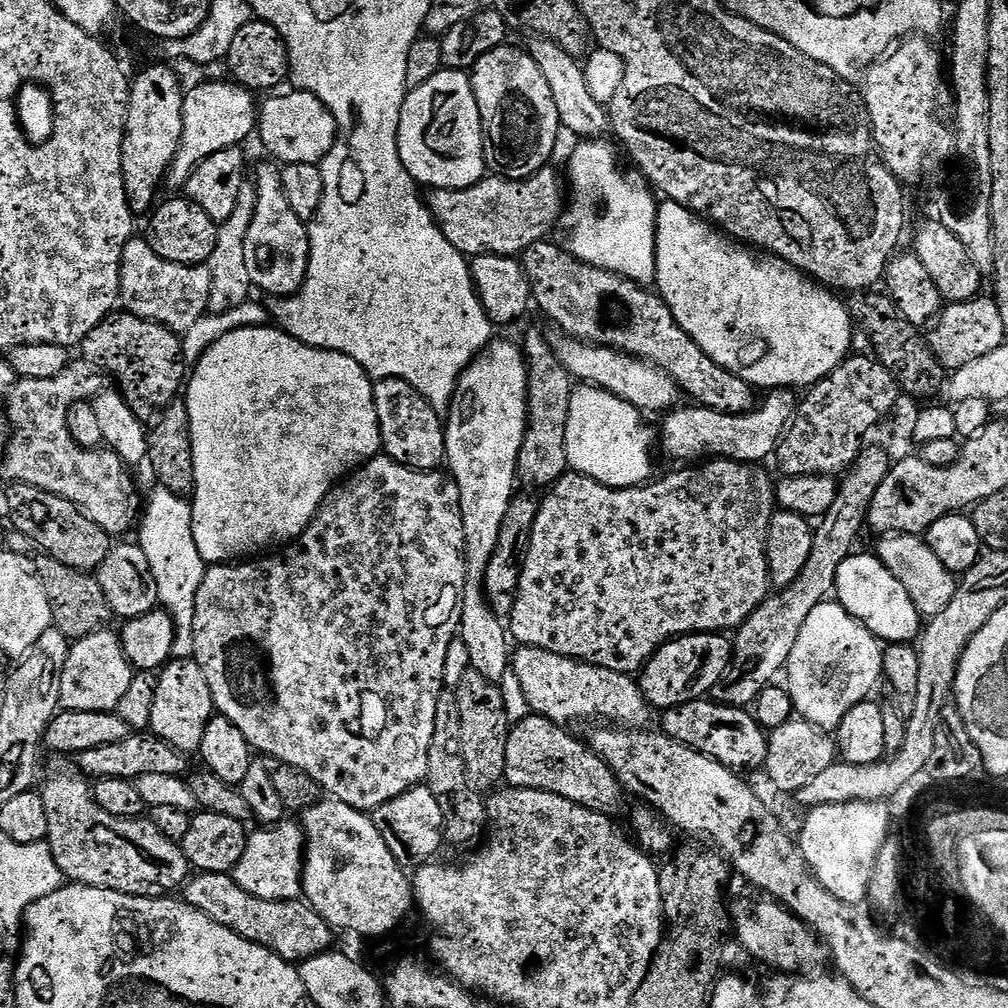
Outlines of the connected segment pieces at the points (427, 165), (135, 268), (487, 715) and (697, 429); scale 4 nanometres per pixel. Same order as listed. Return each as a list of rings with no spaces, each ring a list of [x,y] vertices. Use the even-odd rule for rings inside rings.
[[[442,70],[405,95],[398,150],[402,166],[425,189],[462,190],[484,179],[484,131],[468,72]]]
[[[134,238],[122,254],[120,267],[120,304],[123,311],[138,318],[164,324],[170,331],[182,334],[208,312],[210,302],[210,270],[207,264],[182,266],[158,258],[147,239]]]
[[[472,667],[462,674],[462,682],[454,689],[458,702],[458,722],[461,726],[462,758],[468,779],[477,789],[492,790],[504,780],[506,770],[506,738],[510,727],[502,702],[499,683],[482,678]]]
[[[772,390],[763,397],[762,403],[741,416],[727,416],[712,408],[677,407],[663,417],[664,448],[680,462],[700,462],[705,458],[764,462],[771,457],[788,431],[798,407],[798,396],[792,390]]]

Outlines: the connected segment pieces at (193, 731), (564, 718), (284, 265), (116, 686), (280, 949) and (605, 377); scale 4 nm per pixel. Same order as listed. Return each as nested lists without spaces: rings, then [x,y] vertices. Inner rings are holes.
[[[195,659],[169,660],[156,682],[154,714],[150,729],[152,733],[170,742],[170,746],[174,746],[179,752],[196,754],[202,746],[202,734],[206,734],[206,726],[212,721],[213,715],[210,686],[206,686],[206,674],[202,674]]]
[[[523,646],[517,647],[510,656],[510,671],[514,674],[518,674],[518,683],[522,686],[522,694],[526,694],[526,702],[530,702],[533,713],[538,716],[544,716],[548,720],[554,721],[556,724],[563,724],[565,726],[572,726],[575,720],[600,720],[596,722],[611,722],[616,726],[627,726],[632,730],[640,730],[645,727],[644,724],[648,720],[650,715],[650,709],[648,704],[644,700],[644,695],[640,693],[640,685],[635,679],[627,672],[615,672],[614,670],[606,670],[602,666],[594,666],[588,664],[584,660],[575,660],[569,656],[559,656],[554,654],[550,650],[542,650],[541,648],[525,648]]]
[[[267,163],[257,166],[254,177],[258,202],[254,222],[250,222],[250,234],[246,234],[246,270],[250,270],[253,289],[260,291],[261,288],[268,298],[283,298],[295,296],[308,277],[308,224],[290,210],[280,177],[281,169],[275,163]]]
[[[101,630],[86,638],[75,641],[70,650],[70,658],[66,658],[66,670],[62,670],[62,694],[60,707],[65,712],[70,710],[94,710],[95,712],[115,712],[118,702],[126,695],[127,688],[134,675],[132,663],[124,657],[124,647],[115,631]]]
[[[201,872],[193,875],[182,889],[182,899],[191,908],[197,908],[202,914],[214,918],[222,926],[226,926],[234,934],[246,938],[252,944],[262,946],[271,952],[277,952],[280,957],[289,962],[303,962],[321,956],[323,952],[333,947],[332,936],[334,930],[318,915],[312,905],[303,899],[298,900],[267,900],[266,898],[254,898],[254,894],[246,894],[242,886],[232,879],[227,872]]]
[[[563,334],[553,335],[551,342],[558,362],[566,366],[573,381],[604,388],[610,394],[630,402],[645,414],[651,414],[651,412],[664,414],[681,403],[682,393],[680,387],[674,382],[674,378],[670,378],[661,368],[656,368],[653,364],[645,364],[643,360],[627,356],[625,352],[615,352],[612,348],[600,348],[597,344],[587,344],[585,340],[576,340],[572,336]]]

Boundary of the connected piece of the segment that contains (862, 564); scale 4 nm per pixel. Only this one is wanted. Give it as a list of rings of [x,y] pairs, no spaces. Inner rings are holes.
[[[853,554],[838,566],[835,599],[858,622],[875,634],[876,639],[888,644],[906,644],[915,641],[922,631],[920,611],[910,602],[906,586],[886,570],[886,566],[875,555]]]

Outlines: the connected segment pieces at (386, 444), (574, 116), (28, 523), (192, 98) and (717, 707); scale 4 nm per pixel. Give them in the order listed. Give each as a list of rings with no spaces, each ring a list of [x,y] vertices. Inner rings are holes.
[[[390,378],[375,381],[372,393],[374,406],[378,414],[380,427],[380,443],[383,455],[394,462],[419,472],[437,471],[445,463],[444,426],[441,413],[432,409],[430,402],[410,382]]]
[[[532,38],[526,44],[526,51],[538,62],[538,70],[546,82],[550,82],[550,94],[554,98],[554,106],[558,106],[558,118],[565,129],[568,128],[576,138],[600,138],[610,128],[610,121],[605,105],[599,104],[594,98],[590,98],[590,90],[586,90],[586,78],[581,61],[575,56],[566,54],[560,46],[543,38]]]
[[[13,484],[7,490],[8,516],[13,524],[11,527],[31,538],[39,551],[85,574],[95,573],[102,562],[106,562],[106,554],[110,554],[114,547],[113,537],[108,536],[106,530],[98,526],[98,522],[86,518],[77,504],[25,484]]]
[[[212,80],[209,84],[196,84],[184,93],[182,106],[182,142],[178,146],[178,154],[168,169],[166,184],[176,190],[183,189],[190,174],[210,154],[218,154],[218,150],[226,150],[243,145],[248,135],[258,128],[258,100],[249,89],[240,87],[235,82],[223,84],[220,80]]]
[[[705,698],[694,702],[686,702],[682,706],[665,708],[661,716],[664,717],[661,718],[659,727],[664,735],[670,737],[671,740],[682,742],[694,749],[695,752],[706,754],[710,758],[722,762],[722,766],[733,770],[744,770],[740,768],[763,769],[768,753],[768,732],[757,724],[756,717],[751,711],[742,708],[731,708],[728,704],[718,704],[711,698]]]

